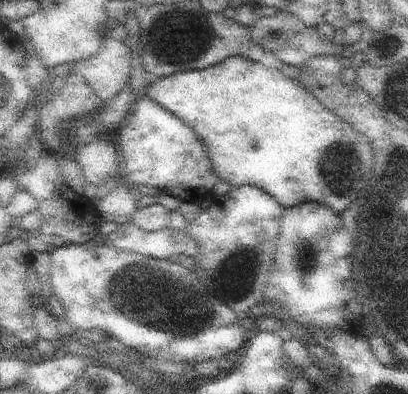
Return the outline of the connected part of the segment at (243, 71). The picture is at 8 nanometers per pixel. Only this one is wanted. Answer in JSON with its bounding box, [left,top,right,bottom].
[146,57,374,214]

